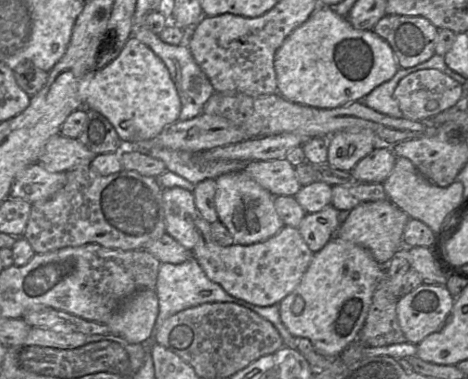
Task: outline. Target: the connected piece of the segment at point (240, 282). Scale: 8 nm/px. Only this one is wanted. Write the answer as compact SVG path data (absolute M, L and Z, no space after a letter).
M199 215L194 221L197 242L191 250L193 257L211 281L219 284L229 295L244 300L250 304L266 307L279 302L289 295L300 283L313 257L298 228L284 226L271 238L249 245L221 246L213 238L210 223Z

